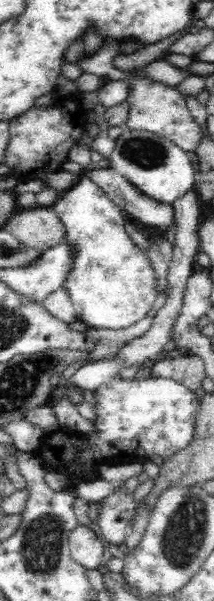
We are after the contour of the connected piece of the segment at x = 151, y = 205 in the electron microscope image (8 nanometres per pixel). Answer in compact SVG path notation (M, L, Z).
M91 164L86 167L87 176L121 210L136 219L139 225L172 227L174 210L172 204L160 203L141 192L132 183L114 172L107 164Z

